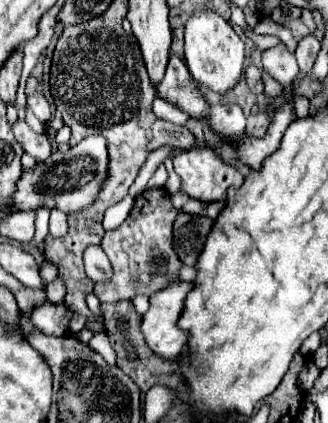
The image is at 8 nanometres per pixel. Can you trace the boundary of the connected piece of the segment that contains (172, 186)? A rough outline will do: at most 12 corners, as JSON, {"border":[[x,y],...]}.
{"border":[[172,159],[164,164],[169,173],[166,190],[177,193],[181,188],[181,179],[173,169]]}

